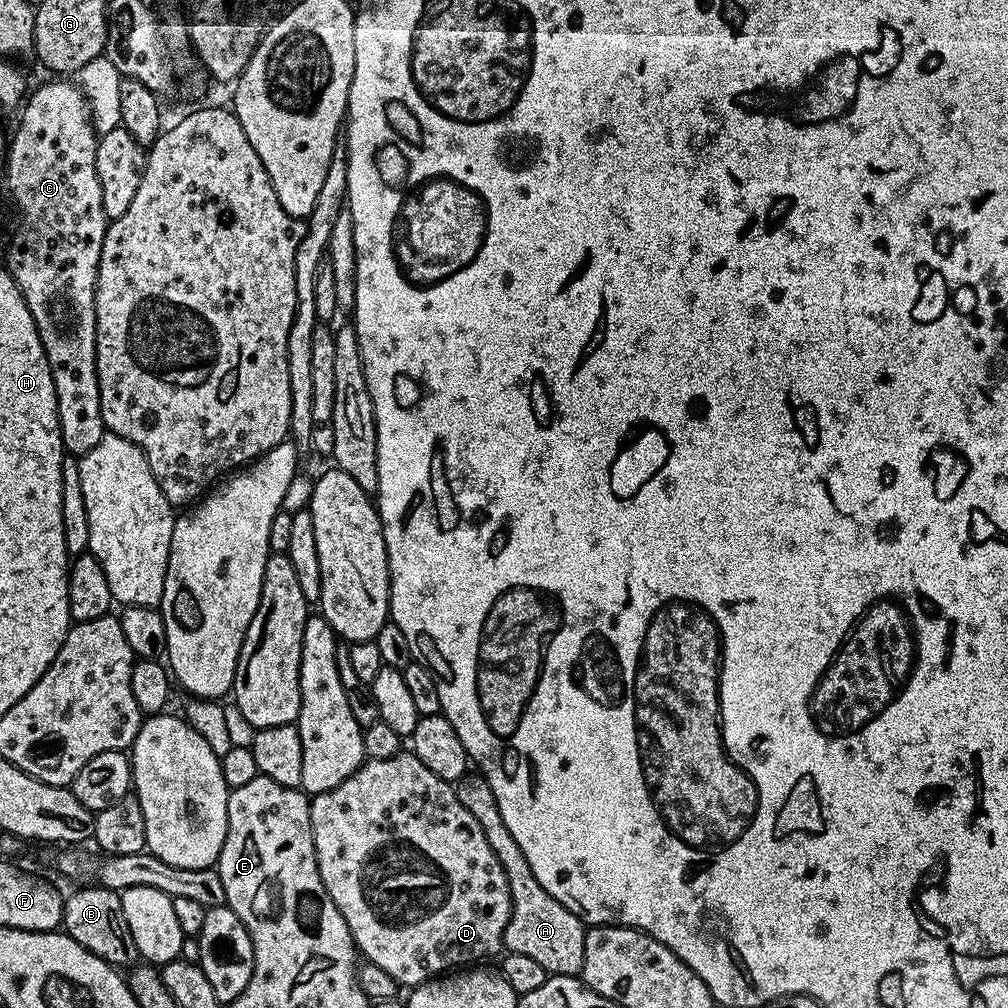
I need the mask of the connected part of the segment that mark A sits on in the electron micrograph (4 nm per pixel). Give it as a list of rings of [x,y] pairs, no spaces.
[[[472,770],[461,780],[455,781],[454,787],[458,802],[462,802],[462,806],[474,814],[478,826],[482,826],[482,834],[486,834],[486,842],[490,842],[490,850],[498,854],[498,862],[502,862],[502,870],[506,870],[512,913],[504,931],[504,948],[508,952],[534,958],[549,974],[579,977],[584,971],[584,921],[566,910],[562,902],[550,898],[546,890],[542,890],[542,882],[534,878],[534,870],[530,870],[530,862],[526,862],[522,846],[514,842],[514,834],[510,834],[510,829],[506,827],[502,810],[498,810],[498,798],[494,798],[494,790],[490,790],[490,782],[486,782],[479,771]]]

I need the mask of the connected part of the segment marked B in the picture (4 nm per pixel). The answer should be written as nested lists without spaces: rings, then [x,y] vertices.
[[[99,886],[80,888],[70,894],[68,892],[64,901],[62,928],[66,935],[78,942],[78,946],[86,946],[86,950],[90,950],[107,964],[132,966],[137,963],[138,953],[134,946],[134,938],[128,933],[126,914],[122,914],[119,892]]]

